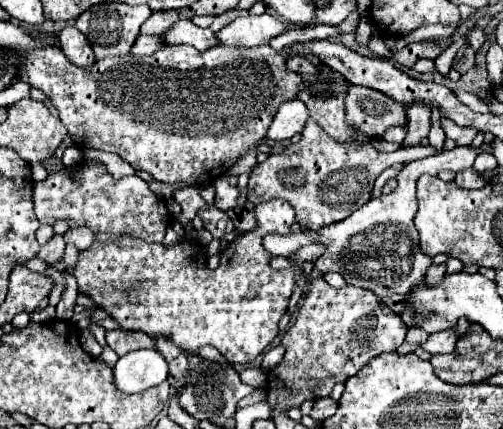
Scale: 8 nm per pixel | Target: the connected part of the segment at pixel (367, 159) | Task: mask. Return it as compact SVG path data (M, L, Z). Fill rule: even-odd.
M307 120L301 140L289 146L283 154L271 154L263 164L251 170L247 184L247 200L253 204L267 202L271 198L283 198L295 210L295 222L307 230L319 230L323 226L341 222L353 214L359 206L371 200L371 190L377 176L397 162L421 160L433 156L437 150L433 146L399 148L397 152L385 154L373 148L371 142L335 142L315 120Z

